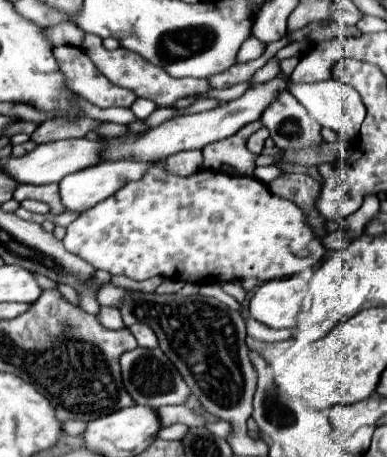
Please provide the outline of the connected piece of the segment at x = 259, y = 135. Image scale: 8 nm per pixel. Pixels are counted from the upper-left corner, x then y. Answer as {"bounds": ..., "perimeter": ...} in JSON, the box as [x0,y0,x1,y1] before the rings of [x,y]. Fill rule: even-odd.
{"bounds":[247,127,269,153],"perimeter":[[[261,127],[259,131],[255,131],[251,137],[249,137],[249,141],[247,141],[247,147],[253,151],[253,153],[261,153],[261,149],[263,149],[263,143],[265,143],[265,139],[269,137],[269,131],[265,129],[265,127]]]}

